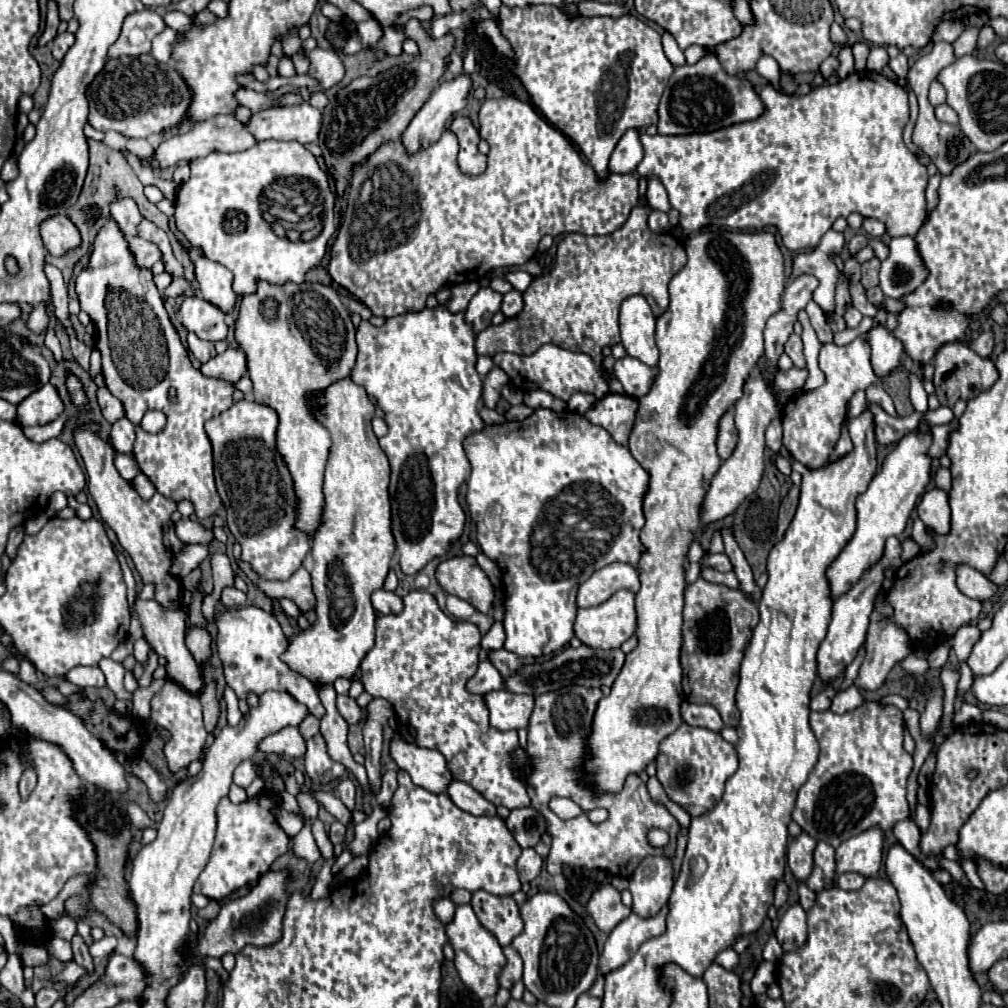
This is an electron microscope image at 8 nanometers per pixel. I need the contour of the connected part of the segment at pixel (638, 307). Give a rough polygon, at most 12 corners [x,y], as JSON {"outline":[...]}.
{"outline":[[648,301],[622,303],[620,333],[626,355],[658,365],[656,319]]}

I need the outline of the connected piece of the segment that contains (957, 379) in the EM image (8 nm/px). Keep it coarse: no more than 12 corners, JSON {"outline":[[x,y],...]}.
{"outline":[[966,343],[934,355],[942,405],[970,401],[998,379],[992,359]]}

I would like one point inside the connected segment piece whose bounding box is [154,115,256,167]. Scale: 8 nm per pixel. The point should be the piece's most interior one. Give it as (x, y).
(226, 134)

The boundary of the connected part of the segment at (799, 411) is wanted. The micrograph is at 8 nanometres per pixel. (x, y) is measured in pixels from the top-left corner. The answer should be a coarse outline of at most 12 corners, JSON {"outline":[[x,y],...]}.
{"outline":[[864,335],[822,345],[826,383],[782,407],[784,447],[822,467],[848,401],[878,381]]}

